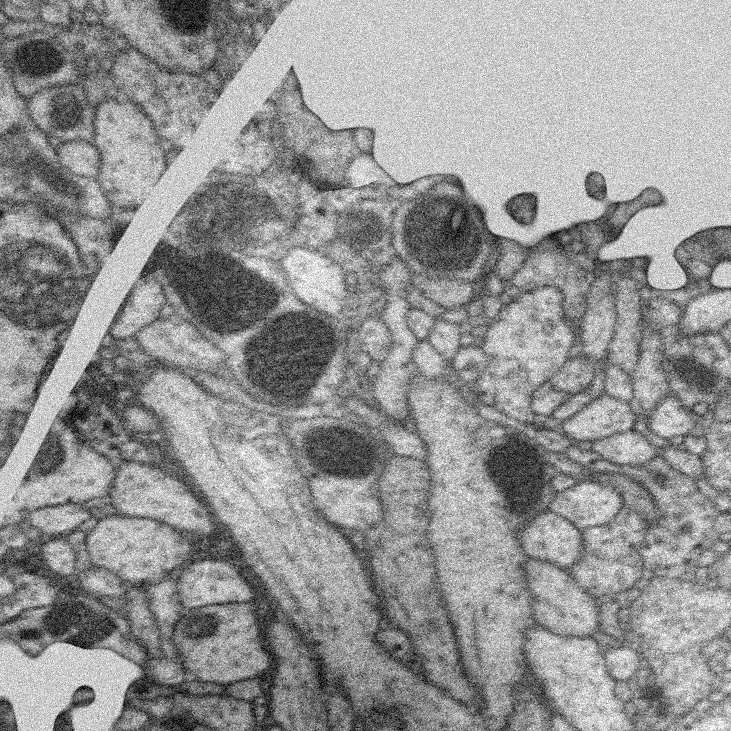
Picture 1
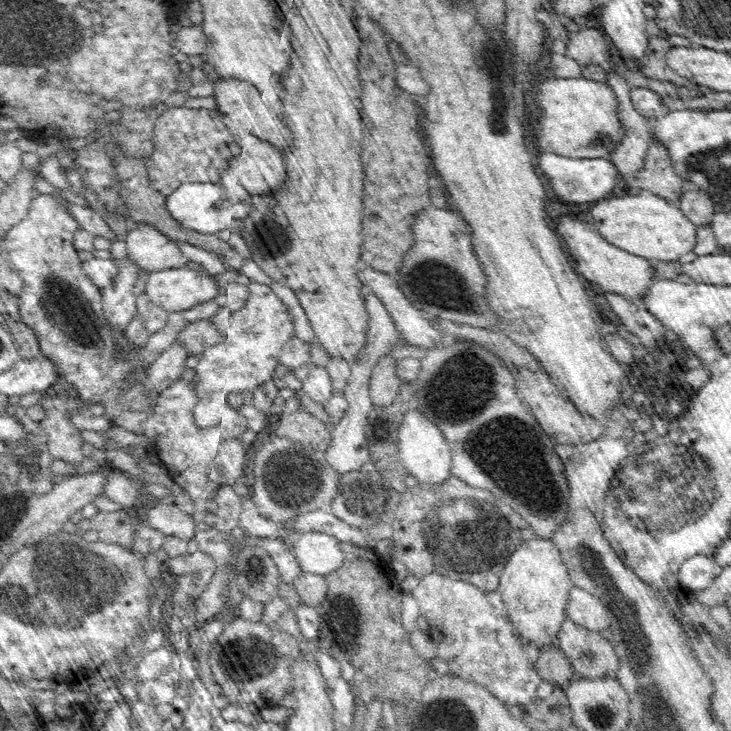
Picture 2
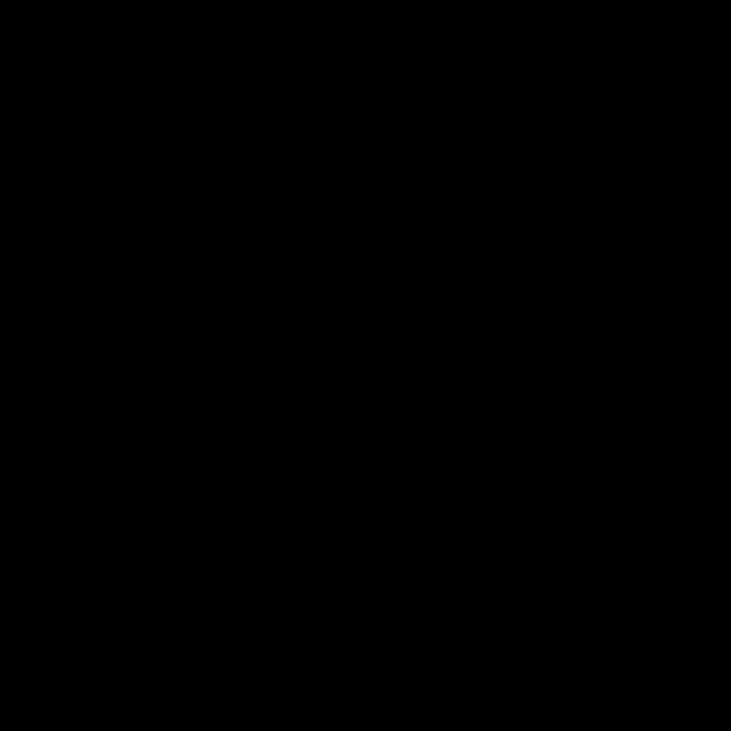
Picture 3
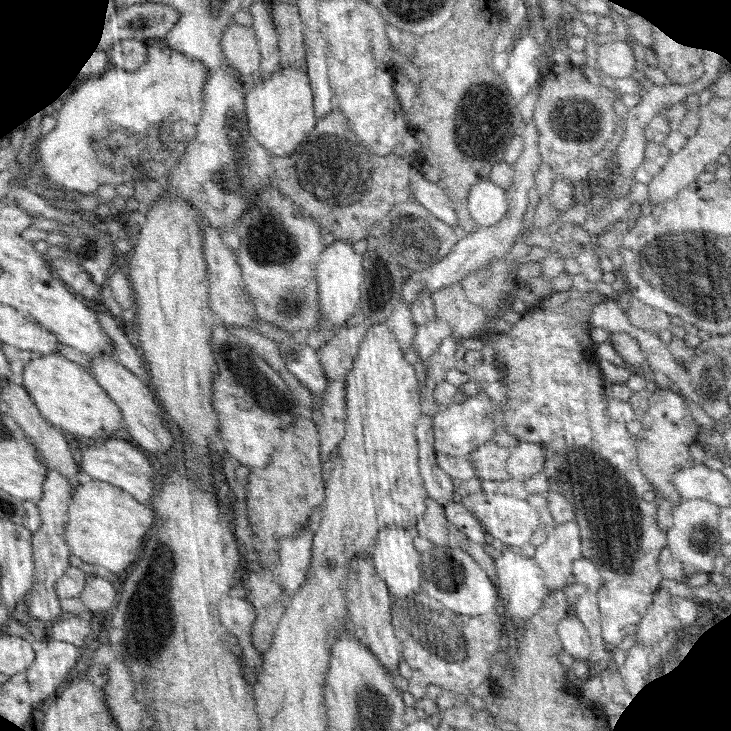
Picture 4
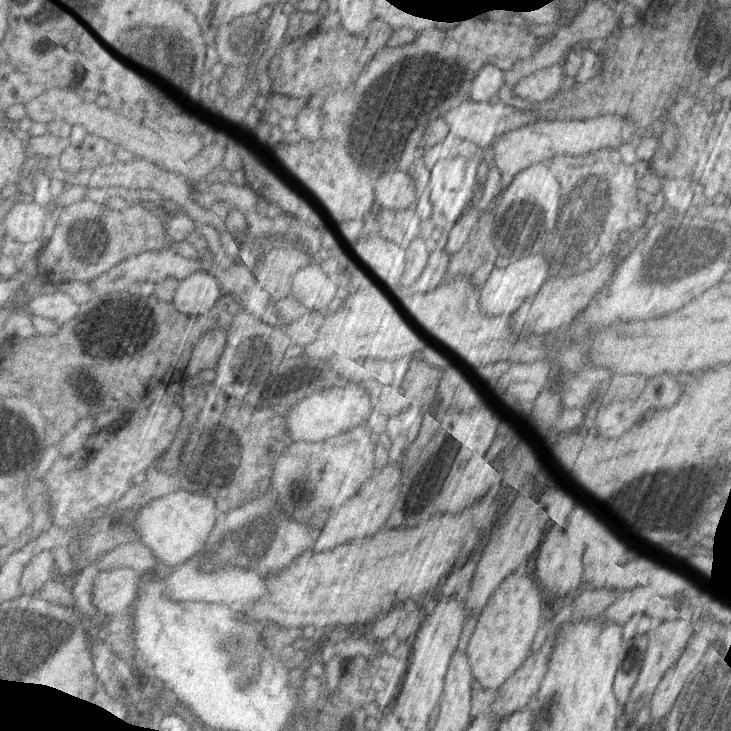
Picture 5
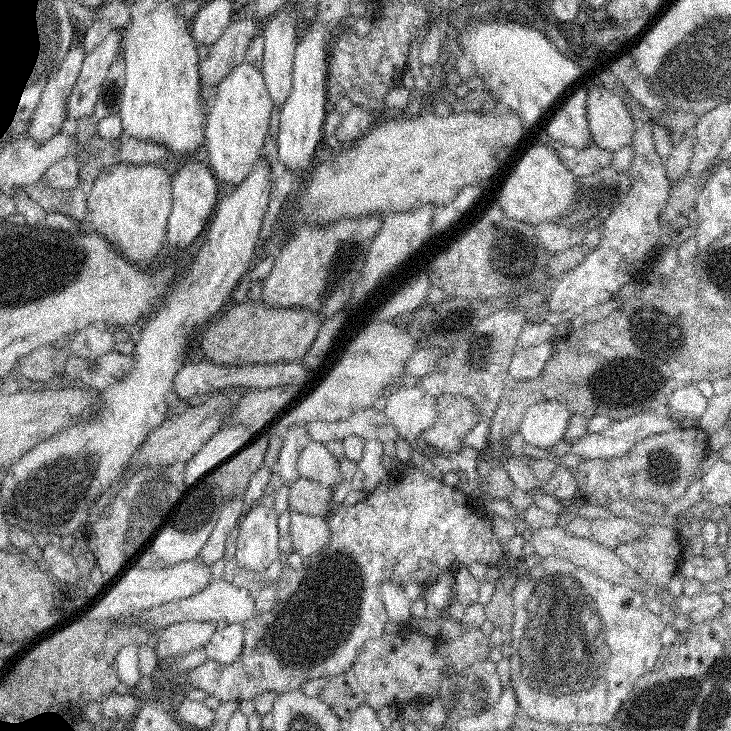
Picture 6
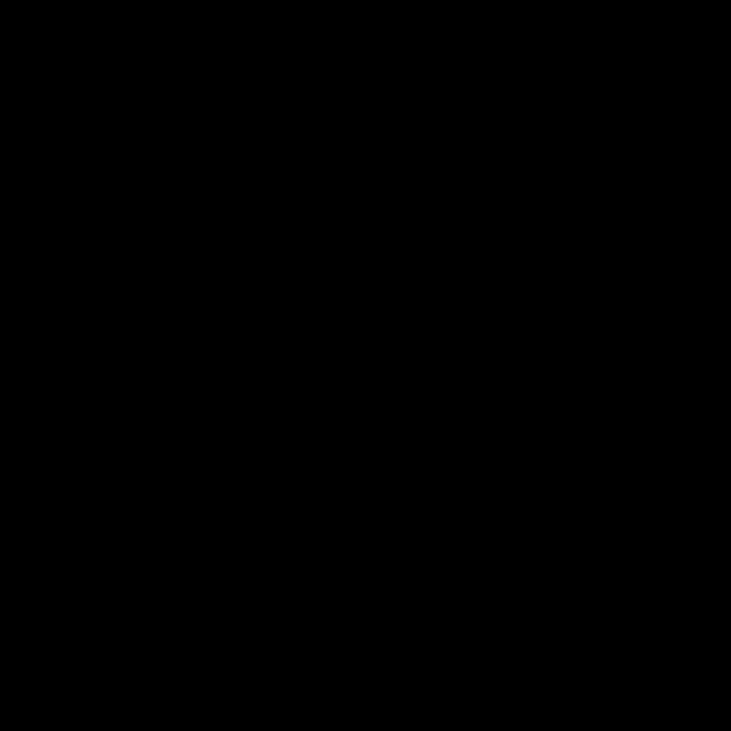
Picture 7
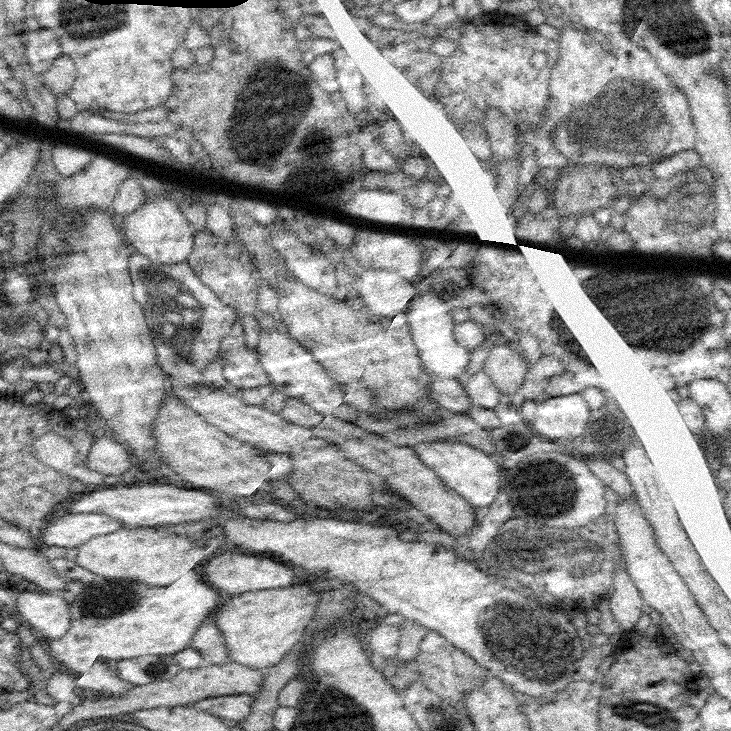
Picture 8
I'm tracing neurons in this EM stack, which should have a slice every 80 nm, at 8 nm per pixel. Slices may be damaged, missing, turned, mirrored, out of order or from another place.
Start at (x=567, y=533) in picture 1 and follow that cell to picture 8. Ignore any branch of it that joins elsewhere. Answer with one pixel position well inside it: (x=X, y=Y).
(x=476, y=476)

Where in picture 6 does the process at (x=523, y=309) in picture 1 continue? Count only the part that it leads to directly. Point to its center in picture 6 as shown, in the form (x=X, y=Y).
(x=315, y=462)

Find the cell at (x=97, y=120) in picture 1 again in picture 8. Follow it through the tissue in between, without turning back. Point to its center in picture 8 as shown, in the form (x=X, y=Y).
(x=159, y=232)

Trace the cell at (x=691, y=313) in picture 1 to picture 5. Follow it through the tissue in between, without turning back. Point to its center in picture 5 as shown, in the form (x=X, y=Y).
(x=355, y=0)

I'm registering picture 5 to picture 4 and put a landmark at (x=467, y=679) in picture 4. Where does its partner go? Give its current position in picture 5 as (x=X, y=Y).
(x=619, y=169)

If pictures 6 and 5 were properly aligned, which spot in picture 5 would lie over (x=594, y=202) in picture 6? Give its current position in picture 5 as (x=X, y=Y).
(x=136, y=513)

